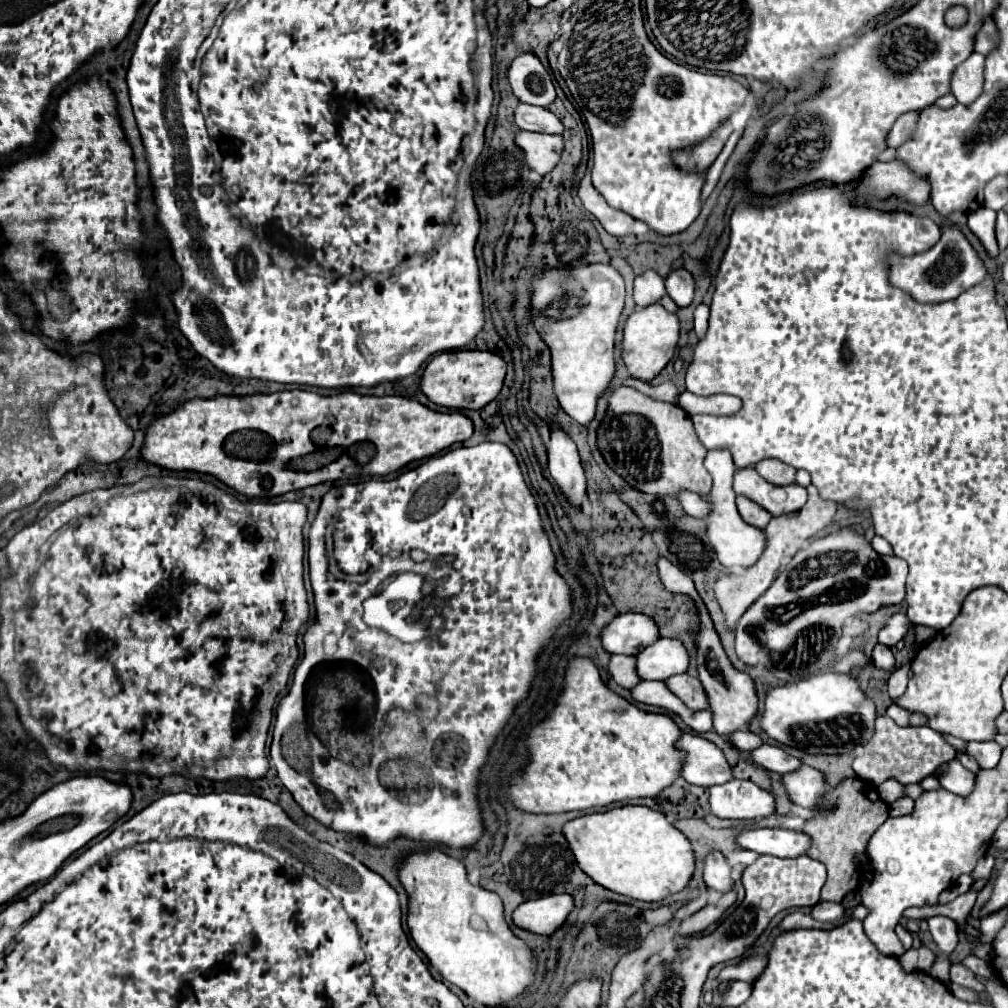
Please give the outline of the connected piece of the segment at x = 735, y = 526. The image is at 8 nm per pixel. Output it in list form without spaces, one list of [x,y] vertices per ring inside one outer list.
[[[713,449],[707,453],[705,457],[705,469],[711,473],[713,477],[713,491],[709,495],[709,515],[707,515],[707,537],[709,543],[719,559],[719,563],[727,569],[731,567],[751,567],[763,553],[765,549],[765,533],[757,527],[749,527],[747,523],[743,523],[737,505],[735,505],[735,493],[731,489],[733,483],[733,473],[735,473],[735,463],[729,451],[725,449]]]

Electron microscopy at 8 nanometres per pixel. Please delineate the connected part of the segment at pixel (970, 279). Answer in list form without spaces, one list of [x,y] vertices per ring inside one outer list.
[[[943,227],[941,241],[927,253],[917,253],[907,261],[897,253],[889,255],[889,283],[919,303],[943,303],[957,299],[963,291],[981,283],[985,275],[987,269],[983,261],[957,227]]]

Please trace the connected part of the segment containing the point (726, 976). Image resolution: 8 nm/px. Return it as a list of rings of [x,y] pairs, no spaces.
[[[753,955],[737,965],[727,965],[721,975],[719,975],[719,981],[721,983],[727,983],[727,981],[737,981],[737,979],[743,979],[747,983],[753,983],[765,969],[767,965],[767,955]]]

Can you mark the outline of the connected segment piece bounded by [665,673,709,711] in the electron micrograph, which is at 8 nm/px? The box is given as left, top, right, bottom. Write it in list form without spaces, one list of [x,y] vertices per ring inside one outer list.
[[[681,673],[681,675],[675,675],[675,677],[667,679],[665,685],[669,687],[669,691],[673,695],[677,695],[683,703],[687,703],[687,707],[691,711],[701,711],[701,709],[707,709],[709,707],[707,697],[705,697],[705,691],[703,691],[699,679],[691,677],[687,673]]]

